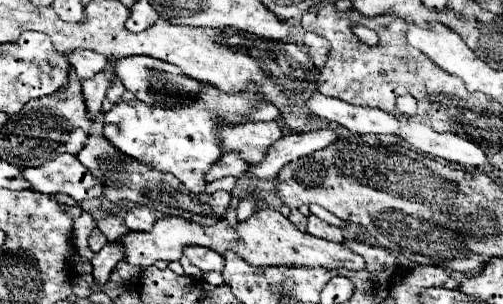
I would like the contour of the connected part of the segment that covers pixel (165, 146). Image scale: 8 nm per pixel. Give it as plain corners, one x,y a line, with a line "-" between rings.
202,83
202,93
196,99
188,101
184,107
160,109
150,107
142,101
116,103
104,117
102,135
118,151
132,157
134,161
152,165
152,169
162,173
172,173
188,187
188,191
202,193
206,185
206,169
220,159
220,141
214,135
214,131
218,129
216,117
224,117
232,125
244,123
244,115
258,103
262,101
256,99
254,87
240,95
228,95
212,85

